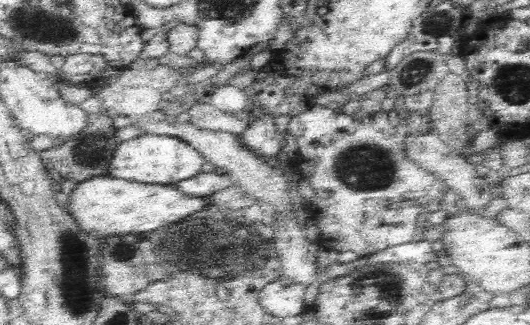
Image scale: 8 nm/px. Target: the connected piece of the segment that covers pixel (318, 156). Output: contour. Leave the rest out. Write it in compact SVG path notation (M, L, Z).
M322 105L311 107L307 112L301 114L301 116L295 116L295 118L290 120L288 132L291 136L295 137L297 145L299 145L298 160L295 162L295 165L302 179L309 182L311 188L315 190L313 202L306 207L304 214L308 222L317 225L317 228L321 230L321 234L317 240L319 248L337 252L349 252L349 250L352 250L359 256L365 257L369 255L377 255L377 252L380 253L381 250L385 250L385 248L389 248L389 246L399 247L399 244L407 244L407 242L411 242L411 240L416 239L413 238L413 236L417 236L417 238L419 237L420 229L422 227L421 224L411 224L411 218L407 218L407 222L405 224L399 224L401 210L405 210L405 208L401 206L401 202L409 202L409 200L413 200L415 202L415 198L421 198L421 196L423 196L423 200L425 200L425 196L427 196L427 203L431 206L431 194L439 197L446 184L443 184L443 181L438 180L438 178L433 176L433 174L424 171L419 165L413 165L408 160L406 140L408 134L419 131L421 131L422 134L429 132L431 130L430 122L429 115L426 117L413 116L409 113L405 113L403 110L399 111L394 109L388 113L384 113L379 111L376 107L367 106L364 110L357 113L357 116L350 117L342 114L336 106L324 107Z

